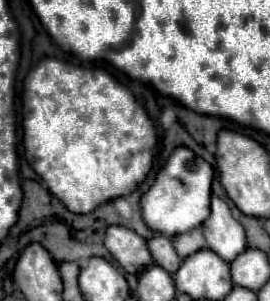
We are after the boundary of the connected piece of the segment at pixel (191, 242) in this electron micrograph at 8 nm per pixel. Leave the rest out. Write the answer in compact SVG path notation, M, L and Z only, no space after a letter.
M200 229L186 231L182 235L174 235L172 243L174 243L174 249L178 251L180 259L184 259L186 255L192 255L194 251L200 251L202 247L206 247L206 239L204 239Z

